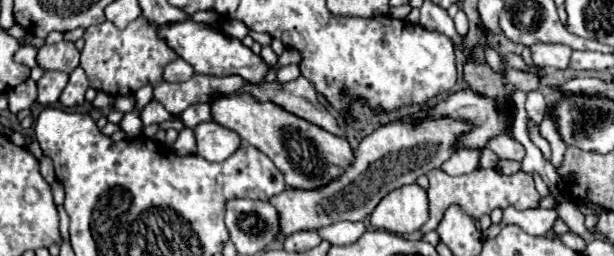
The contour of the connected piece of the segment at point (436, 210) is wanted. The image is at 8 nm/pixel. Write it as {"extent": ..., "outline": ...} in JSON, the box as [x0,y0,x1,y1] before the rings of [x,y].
{"extent":[420,167,542,233],"outline":[[[478,167],[468,175],[456,175],[456,177],[444,173],[442,169],[432,169],[428,173],[428,179],[430,179],[430,187],[428,187],[430,219],[420,229],[422,233],[428,233],[428,231],[436,229],[450,205],[458,205],[460,211],[464,211],[472,219],[482,219],[484,215],[490,215],[496,207],[502,209],[502,211],[506,207],[514,207],[514,209],[524,211],[524,209],[538,209],[540,201],[542,201],[542,195],[534,187],[534,177],[530,173],[524,173],[522,169],[514,175],[504,175],[498,169]]]}

